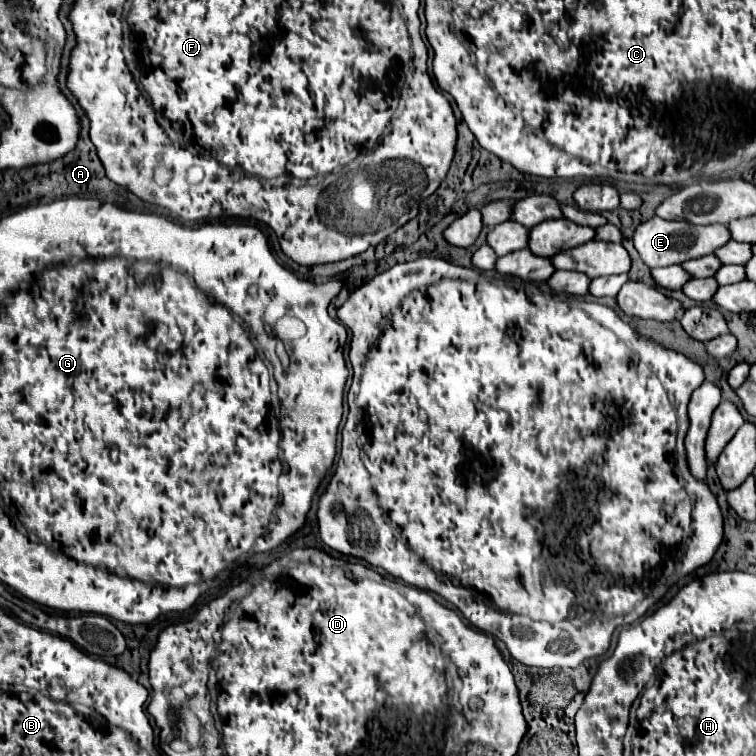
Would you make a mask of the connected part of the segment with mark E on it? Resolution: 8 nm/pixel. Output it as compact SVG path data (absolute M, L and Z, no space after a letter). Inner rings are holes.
M659 216L649 218L647 222L639 224L633 234L633 246L639 252L639 258L649 266L671 266L671 264L683 264L685 260L699 258L705 254L713 254L715 248L729 242L729 230L723 224L707 224L707 226L693 226L683 220L661 220Z

